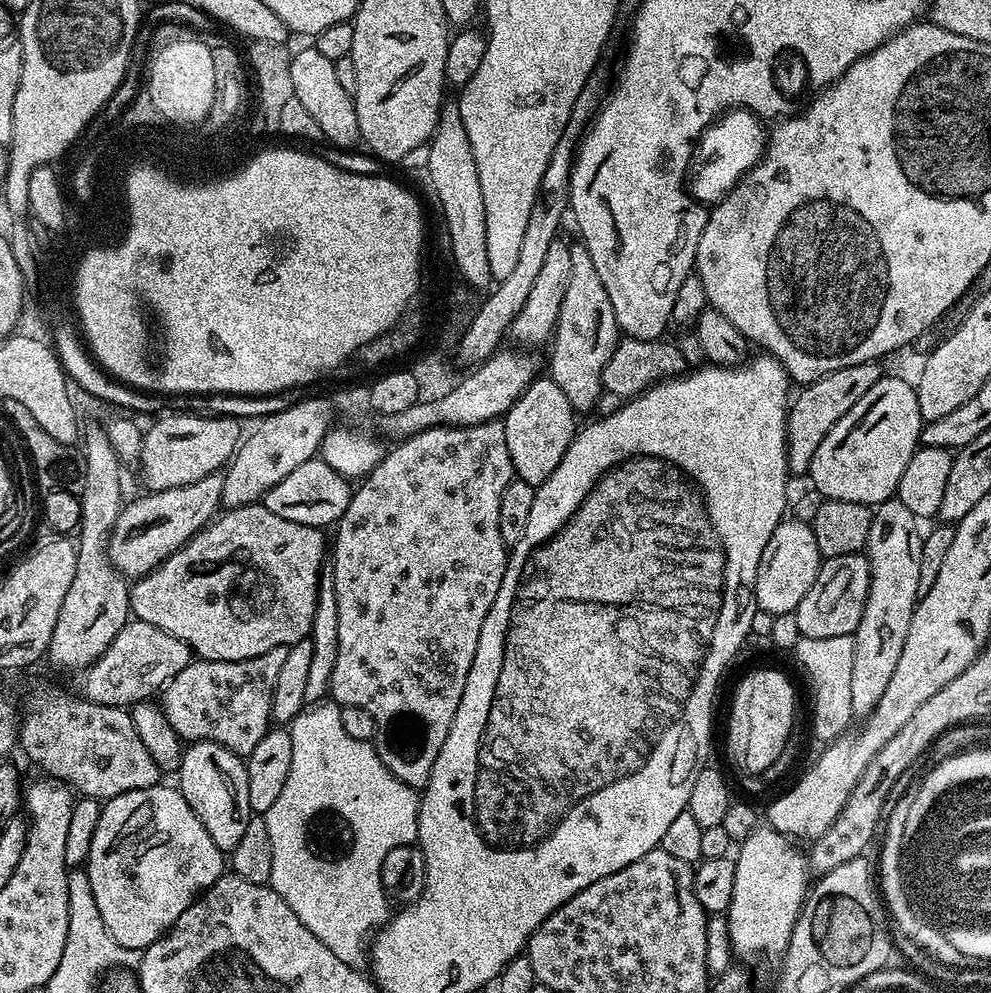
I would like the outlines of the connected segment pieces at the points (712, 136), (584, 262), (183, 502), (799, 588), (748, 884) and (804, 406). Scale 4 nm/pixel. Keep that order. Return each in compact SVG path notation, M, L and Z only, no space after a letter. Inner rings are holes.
M731 109L713 121L711 127L697 141L693 149L692 161L689 164L690 175L687 177L686 184L689 195L693 199L703 204L719 203L739 183L741 177L760 160L766 147L767 135L766 130L764 132L760 126L759 120L761 119L755 113L747 109Z
M583 243L571 245L571 277L567 283L566 296L562 299L555 331L550 337L552 353L548 356L547 375L566 394L570 406L577 413L588 412L602 397L601 378L610 354L614 354L616 344L622 339L620 323L616 321L614 306L610 306L610 294L590 262L590 254Z
M215 472L181 488L149 491L148 496L129 499L112 527L110 555L116 569L125 578L139 578L163 564L165 558L174 554L174 550L182 547L221 511L223 481L223 475Z
M793 518L781 520L774 534L770 534L770 542L766 542L766 550L762 550L762 558L758 562L757 609L768 611L772 616L795 612L798 602L806 598L806 590L814 586L814 578L818 578L821 563L822 557L818 550L818 542L814 542L811 523Z
M758 826L753 834L750 834L749 838L741 841L739 848L735 855L735 870L734 870L734 898L730 898L730 906L728 907L726 917L728 919L729 928L729 942L731 944L731 951L741 956L744 960L776 960L779 961L783 957L784 953L788 951L788 943L792 937L792 931L796 925L796 919L800 917L800 913L804 909L806 897L810 892L810 881L808 882L808 876L810 877L810 869L808 867L808 861L803 851L799 852L795 848L797 845L793 843L791 839L783 832L775 832L770 826Z
M879 363L859 364L858 366L846 366L842 370L834 370L822 378L818 378L812 384L803 385L800 393L795 393L788 409L788 471L789 473L807 473L810 462L814 458L818 446L822 446L822 438L834 430L838 418L874 386L882 375Z

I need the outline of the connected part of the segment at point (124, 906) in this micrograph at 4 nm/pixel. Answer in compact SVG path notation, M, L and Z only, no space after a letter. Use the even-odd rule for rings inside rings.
M159 783L146 790L130 790L103 801L98 830L94 830L94 842L90 842L86 861L90 890L94 890L106 930L114 942L127 948L143 950L161 939L174 921L226 872L225 853L214 846L214 838L206 834L206 826L198 822L198 814L190 810L186 798L175 787L164 787Z

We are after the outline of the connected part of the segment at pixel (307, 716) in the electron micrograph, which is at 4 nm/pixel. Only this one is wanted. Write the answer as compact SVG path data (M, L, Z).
M316 702L311 706L305 707L292 719L288 728L290 742L294 742L294 755L290 757L290 774L286 774L286 786L282 786L282 794L278 794L274 806L270 806L268 812L263 813L266 822L266 830L270 830L270 850L274 850L274 866L270 866L270 887L298 914L298 922L322 942L322 946L328 947L346 966L360 970L366 964L366 949L373 939L374 933L383 928L390 919L388 904L390 897L384 893L382 886L382 862L386 862L386 854L403 844L415 845L418 834L418 810L420 809L420 797L417 789L410 787L406 782L402 782L392 773L378 758L375 747L367 740L353 738L346 734L342 727L341 705L335 702Z

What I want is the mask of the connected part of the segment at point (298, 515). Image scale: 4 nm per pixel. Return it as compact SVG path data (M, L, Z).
M319 458L302 462L278 486L274 486L262 501L270 514L278 514L278 518L286 518L286 522L302 522L302 526L314 526L321 530L335 525L346 514L346 506L350 506L354 488L349 477L338 474L328 463Z

